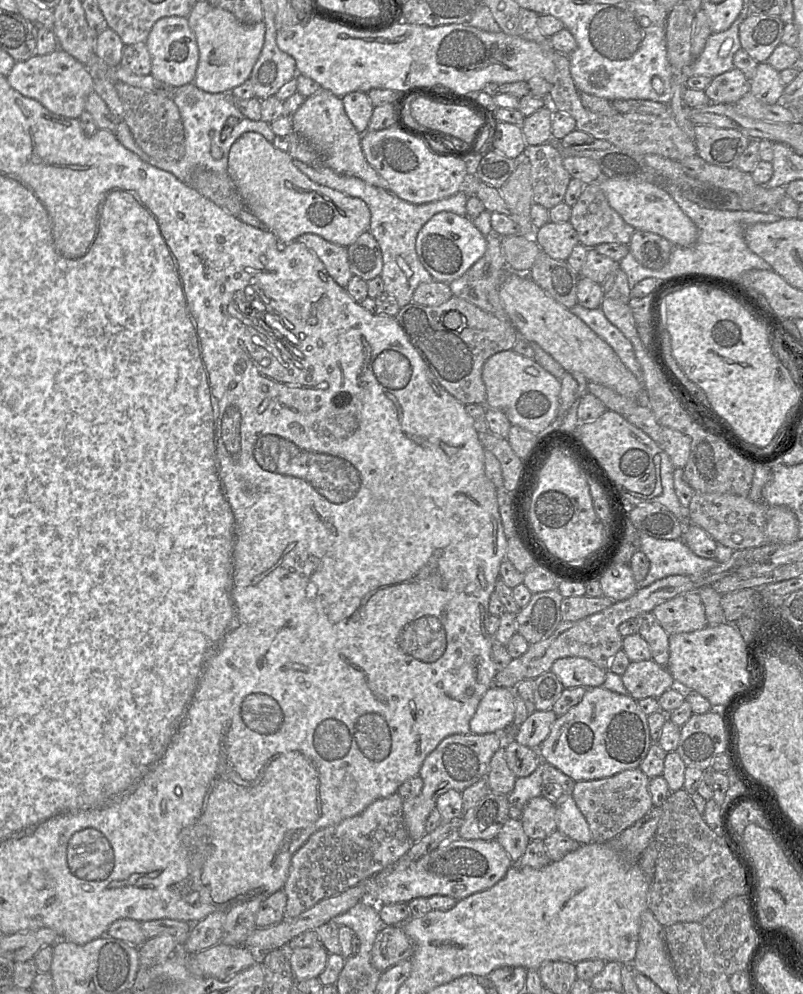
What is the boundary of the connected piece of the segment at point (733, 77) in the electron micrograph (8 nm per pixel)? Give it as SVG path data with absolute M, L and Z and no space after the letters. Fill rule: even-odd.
M738 68L714 77L704 90L710 102L716 104L735 104L750 93L751 83Z

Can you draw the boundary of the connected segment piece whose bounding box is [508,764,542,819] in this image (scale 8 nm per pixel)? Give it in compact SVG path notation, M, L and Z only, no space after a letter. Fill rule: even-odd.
M542 766L528 777L517 778L514 789L508 794L509 816L520 819L526 803L538 796L542 796Z

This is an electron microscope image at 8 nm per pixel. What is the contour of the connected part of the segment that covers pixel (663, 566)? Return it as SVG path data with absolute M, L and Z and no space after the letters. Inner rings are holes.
M640 533L640 550L647 556L650 567L645 579L637 583L637 589L672 575L703 574L719 564L715 558L701 558L694 554L682 539L663 540Z

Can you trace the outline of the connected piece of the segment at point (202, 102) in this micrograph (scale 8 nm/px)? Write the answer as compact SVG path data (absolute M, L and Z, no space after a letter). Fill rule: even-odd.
M188 83L178 88L173 88L171 98L175 105L178 107L184 129L184 155L179 160L166 161L148 156L137 145L129 127L124 121L118 122L116 130L113 133L115 134L117 140L126 149L136 154L146 163L172 173L186 185L187 176L198 167L205 167L221 173L227 172L230 148L233 143L245 132L258 132L263 135L269 142L272 142L276 136L267 122L262 120L250 120L241 113L241 111L234 104L231 91L230 93L207 93L199 89L194 83ZM187 96L194 96L196 98L196 102L189 104ZM230 116L236 117L239 120L239 123L234 126L229 136L222 141L221 133L226 125L226 120ZM213 145L218 146L222 150L222 158L214 159L211 156L211 147Z

